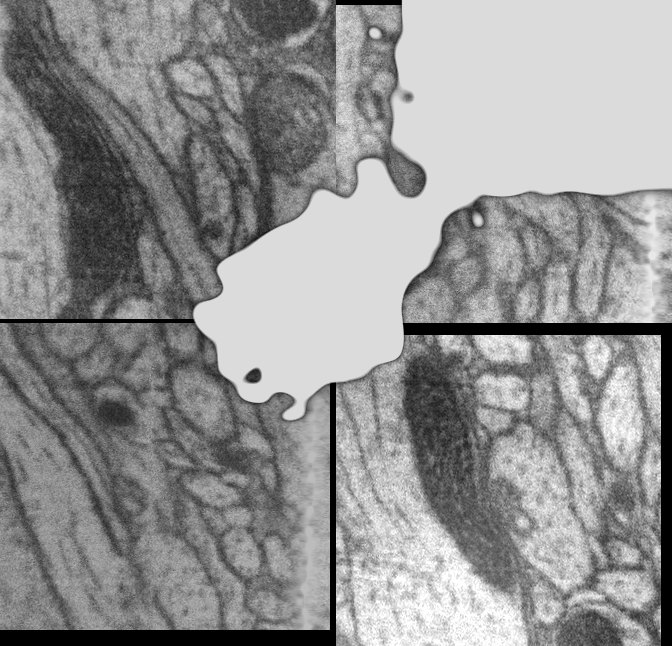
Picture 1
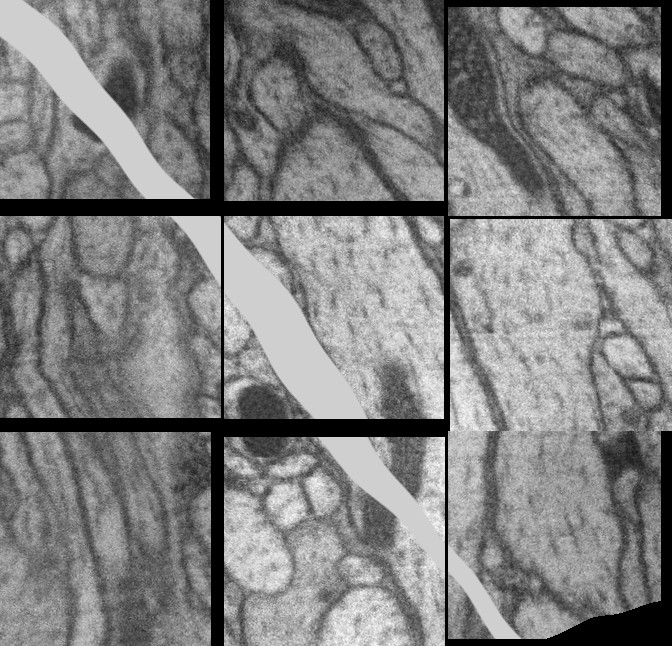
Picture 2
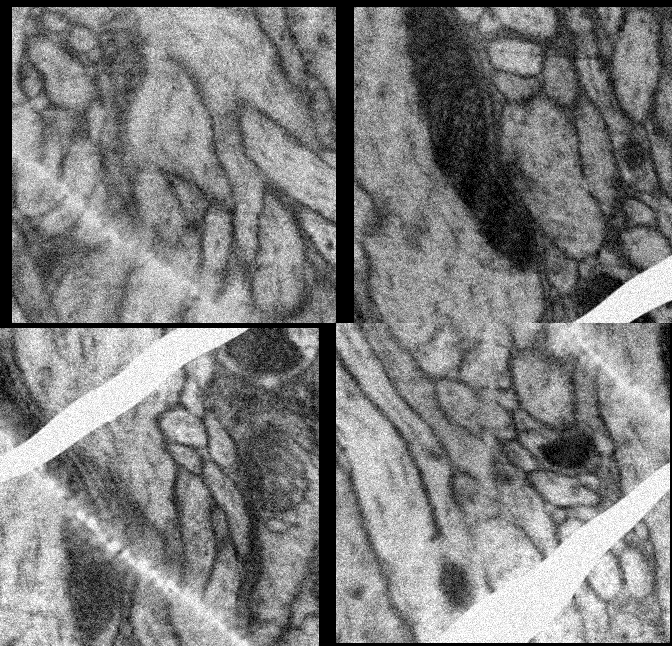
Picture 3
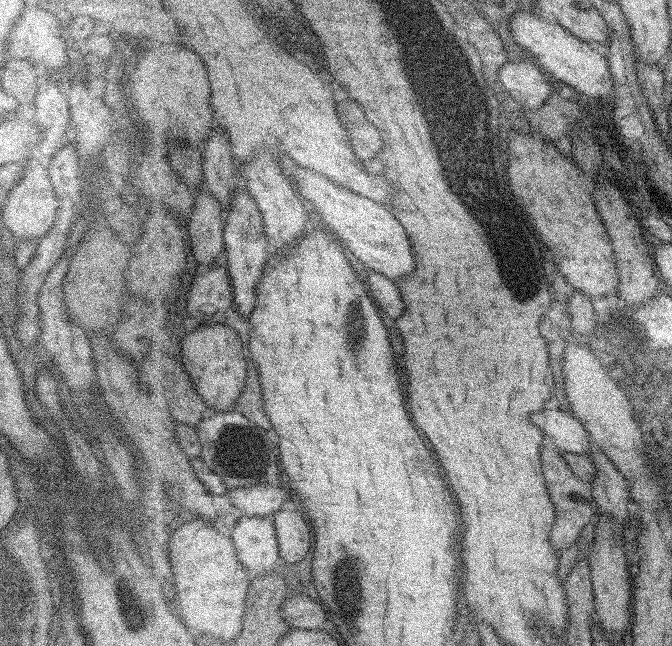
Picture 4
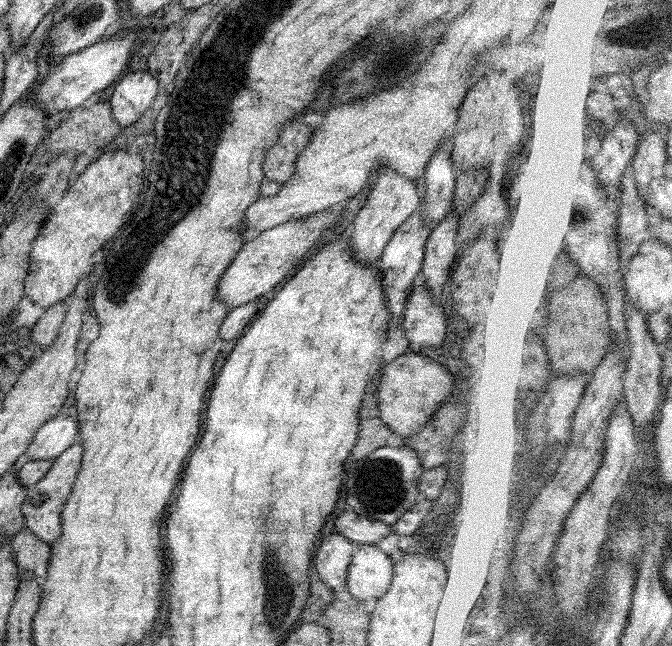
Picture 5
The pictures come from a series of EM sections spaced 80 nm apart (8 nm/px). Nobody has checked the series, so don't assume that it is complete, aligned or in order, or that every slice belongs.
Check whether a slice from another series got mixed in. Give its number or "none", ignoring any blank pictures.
none

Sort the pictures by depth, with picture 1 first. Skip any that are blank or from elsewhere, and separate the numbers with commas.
1, 3, 4, 5, 2

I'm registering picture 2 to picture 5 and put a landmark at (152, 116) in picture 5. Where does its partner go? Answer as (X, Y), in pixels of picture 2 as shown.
(500, 39)

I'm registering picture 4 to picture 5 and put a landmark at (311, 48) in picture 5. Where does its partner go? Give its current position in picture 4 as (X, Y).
(347, 24)

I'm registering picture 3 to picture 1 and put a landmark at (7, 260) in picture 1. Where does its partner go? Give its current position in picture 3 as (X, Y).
(1, 611)

